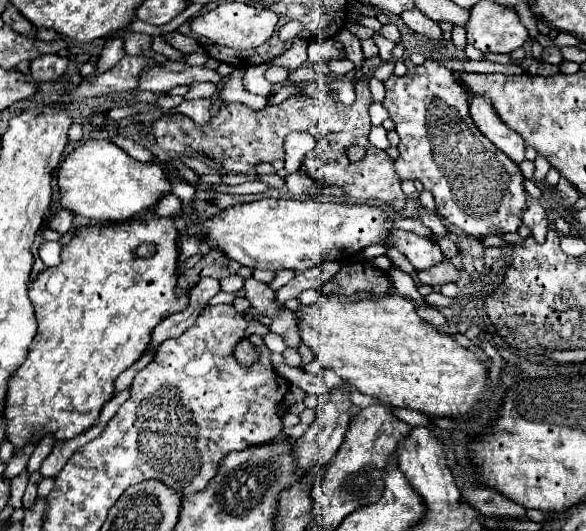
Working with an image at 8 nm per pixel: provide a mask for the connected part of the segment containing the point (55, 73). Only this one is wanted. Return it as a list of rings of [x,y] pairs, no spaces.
[[[41,55],[31,61],[31,77],[33,81],[53,81],[65,75],[69,65],[67,57],[61,55]]]

